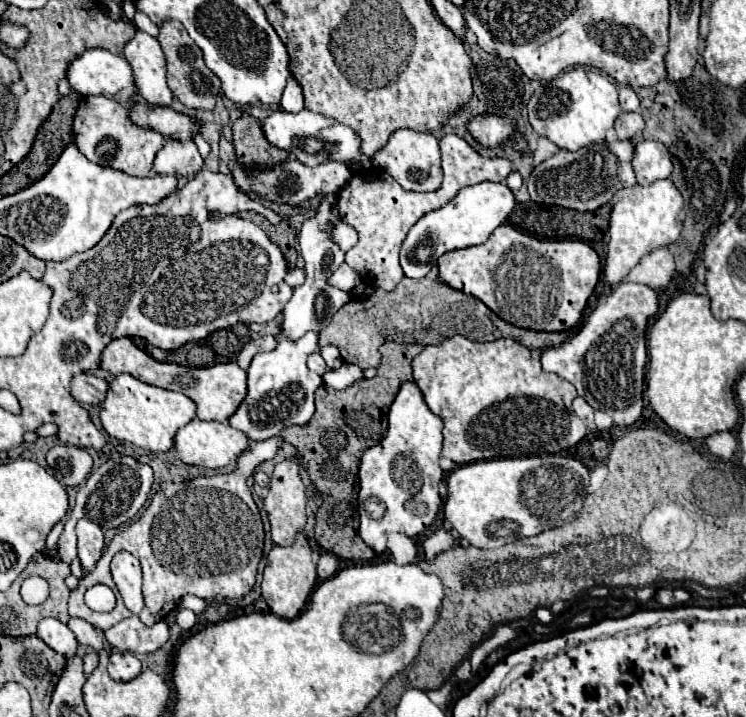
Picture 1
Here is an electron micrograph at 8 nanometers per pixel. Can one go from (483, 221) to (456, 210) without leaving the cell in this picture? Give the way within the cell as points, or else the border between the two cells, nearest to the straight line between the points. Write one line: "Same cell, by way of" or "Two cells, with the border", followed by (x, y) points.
Same cell, by way of (470, 211)

